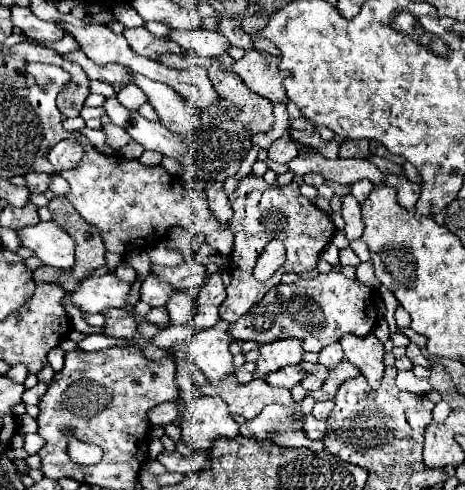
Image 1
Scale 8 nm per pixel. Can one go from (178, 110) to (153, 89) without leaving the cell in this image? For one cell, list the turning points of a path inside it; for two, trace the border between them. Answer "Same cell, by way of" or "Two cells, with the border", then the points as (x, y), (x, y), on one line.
Same cell, by way of (166, 100)

